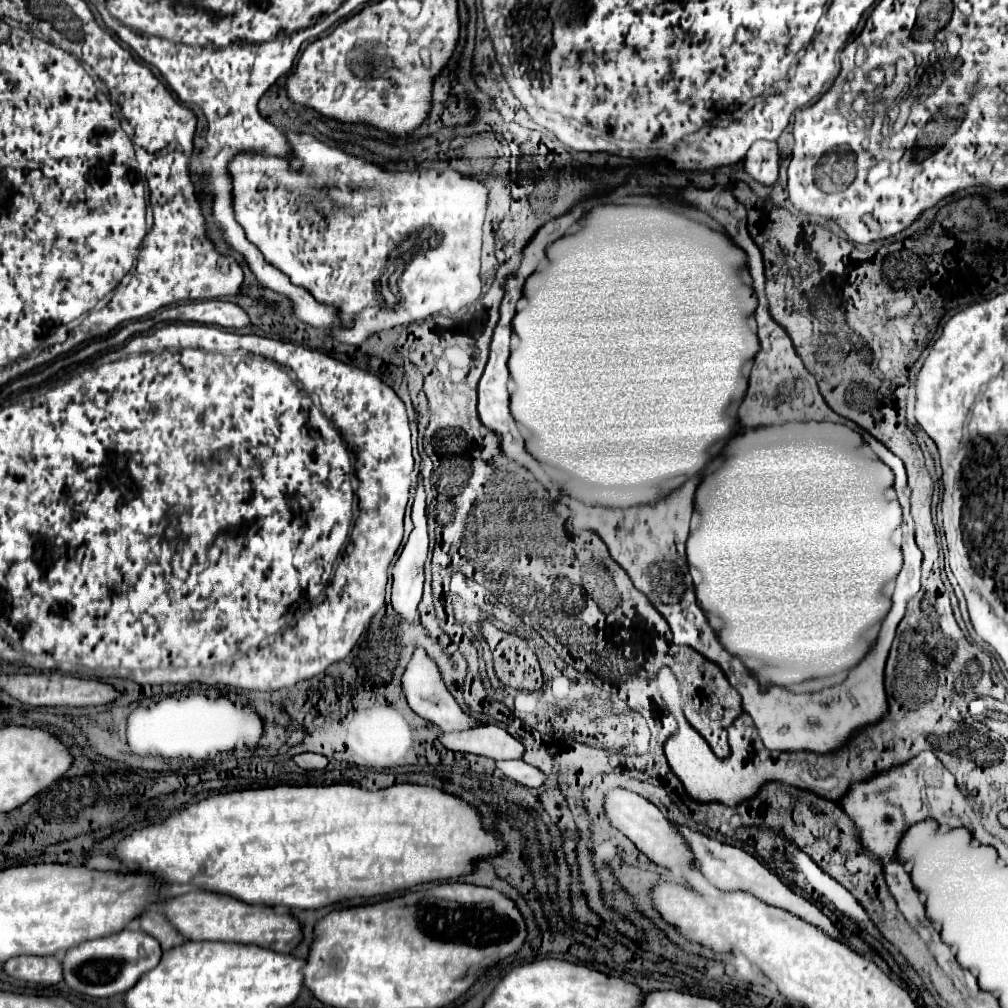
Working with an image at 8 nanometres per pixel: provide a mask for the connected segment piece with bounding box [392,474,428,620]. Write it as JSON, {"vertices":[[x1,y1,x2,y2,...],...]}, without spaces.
{"vertices":[[418,474,418,488,416,488,416,496,414,496,414,506,412,506,412,522,414,522,414,530,398,558,398,562,392,568,392,606,394,610,406,618,406,620,416,620,418,618,418,602,422,598,422,584,424,584,424,562,426,562,426,554,428,554,428,524,426,524,426,492,424,492,424,484,422,484,422,476]]}

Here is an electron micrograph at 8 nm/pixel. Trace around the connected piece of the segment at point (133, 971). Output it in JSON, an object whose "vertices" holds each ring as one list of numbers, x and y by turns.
{"vertices":[[124,930,120,934,82,942,80,946,68,950,68,954,62,958,64,982,80,994,108,998,114,994,128,992,138,982,138,978,146,974,146,970,158,966,160,956,162,948,160,942,156,942,156,938,144,934,142,930]]}

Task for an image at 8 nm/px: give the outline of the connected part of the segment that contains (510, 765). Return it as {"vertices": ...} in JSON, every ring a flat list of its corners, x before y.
{"vertices":[[502,760,498,762,498,770,510,778,516,780,522,786,528,788,540,788,546,782,546,774,530,764,526,764,524,760]]}

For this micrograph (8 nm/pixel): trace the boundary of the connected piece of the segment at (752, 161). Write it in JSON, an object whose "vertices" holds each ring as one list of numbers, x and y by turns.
{"vertices":[[756,142,746,154,744,170,760,184,772,184,778,180,780,154,776,142]]}

